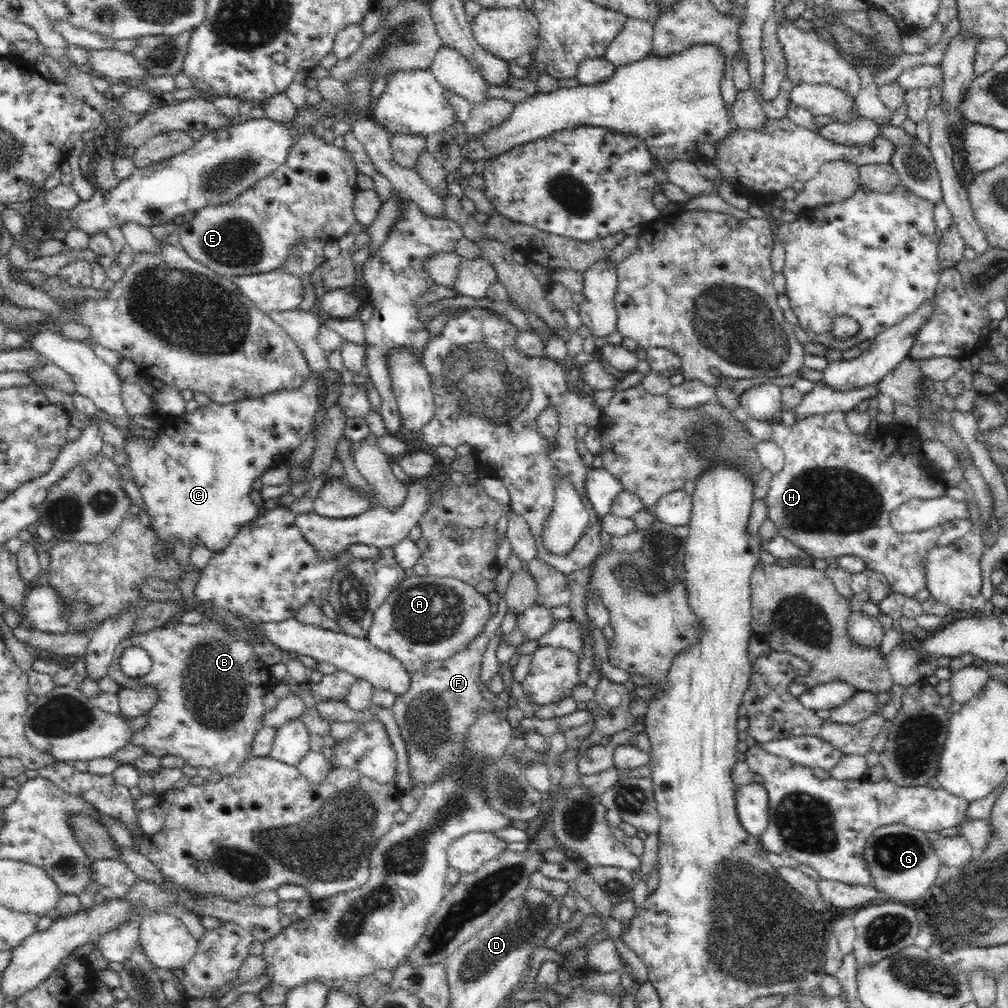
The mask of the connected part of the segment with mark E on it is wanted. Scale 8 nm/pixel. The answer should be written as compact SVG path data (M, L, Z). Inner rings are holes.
M308 127L308 130L304 130L300 136L297 138L297 144L290 147L286 162L276 170L274 174L270 174L268 178L256 182L254 186L245 190L236 200L228 202L228 204L222 204L222 206L208 206L208 208L202 208L199 210L191 221L183 222L179 228L179 236L182 248L188 253L191 259L196 260L196 262L202 263L207 266L210 270L217 272L225 277L247 275L252 273L260 273L271 271L282 263L285 263L287 259L288 251L290 247L297 243L298 239L302 237L326 237L329 240L337 240L343 234L350 231L350 228L356 224L356 215L354 214L354 200L357 191L357 164L354 161L354 157L350 155L350 151L346 147L339 148L334 146L331 142L327 142L323 136L316 136L316 134Z

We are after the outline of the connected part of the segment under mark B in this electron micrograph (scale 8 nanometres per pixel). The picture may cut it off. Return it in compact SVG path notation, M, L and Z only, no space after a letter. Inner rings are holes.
M204 616L199 625L182 623L156 627L146 632L134 633L119 642L114 658L109 662L107 675L119 686L152 685L160 693L158 704L154 704L154 708L150 708L146 714L149 716L146 726L135 732L132 743L144 746L146 752L157 757L176 755L184 758L186 764L197 768L206 766L222 777L236 774L246 760L253 757L250 748L254 736L264 725L264 695L271 688L271 675L268 666L252 651L250 645L230 637L235 632L237 631L232 628L222 629ZM131 646L140 646L151 656L152 664L148 674L132 678L122 672L119 663L121 654L125 648Z

